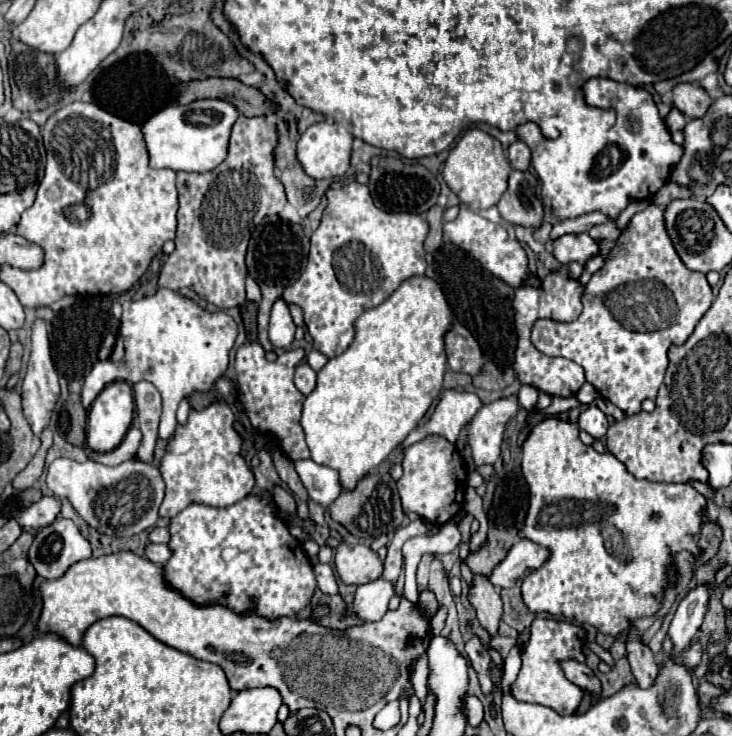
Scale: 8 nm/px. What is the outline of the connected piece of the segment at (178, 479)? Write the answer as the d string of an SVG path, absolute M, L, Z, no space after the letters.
M213 402L203 410L191 408L187 422L175 428L159 460L159 472L165 482L165 498L159 508L161 518L173 518L191 502L225 508L253 490L255 476L241 456L243 440L233 422L231 408L225 402Z

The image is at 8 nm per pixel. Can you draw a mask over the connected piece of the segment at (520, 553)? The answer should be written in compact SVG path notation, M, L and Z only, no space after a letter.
M519 540L513 544L513 548L507 552L505 560L493 568L493 572L487 576L487 580L497 588L511 588L515 580L519 580L525 570L539 568L549 558L549 552L529 540Z

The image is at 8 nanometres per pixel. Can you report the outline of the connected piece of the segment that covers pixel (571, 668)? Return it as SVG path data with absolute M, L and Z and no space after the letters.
M561 660L559 666L561 666L561 670L563 670L567 680L571 680L573 684L577 684L583 690L589 690L593 696L599 694L599 680L595 678L595 674L583 662Z

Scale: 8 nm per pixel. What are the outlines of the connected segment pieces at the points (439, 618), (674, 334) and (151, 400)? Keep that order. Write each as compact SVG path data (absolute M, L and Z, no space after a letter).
M441 606L441 608L437 610L437 614L433 616L433 620L431 620L431 630L433 630L435 636L441 634L443 626L445 626L445 616L447 616L447 610L445 610L445 606Z
M655 204L637 212L627 228L617 238L613 248L615 252L607 258L605 266L591 276L589 284L583 290L583 312L575 322L561 324L549 320L537 320L533 326L531 340L537 350L545 352L547 356L563 356L577 362L585 370L585 380L595 386L595 390L625 414L637 414L641 410L641 402L645 398L657 396L657 390L663 382L663 374L667 370L667 350L671 344L683 344L695 330L697 322L713 304L713 292L707 284L705 274L691 272L685 268L681 258L677 256L671 238L665 232L663 224L663 210Z
M137 382L133 386L133 394L135 394L137 416L143 434L137 458L141 458L143 462L153 462L153 448L155 448L157 426L161 416L161 394L151 382Z

